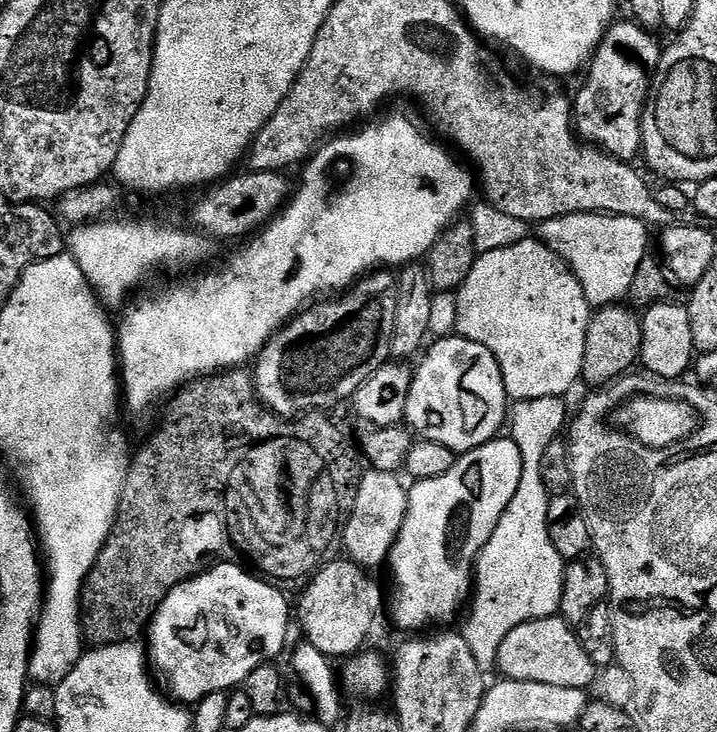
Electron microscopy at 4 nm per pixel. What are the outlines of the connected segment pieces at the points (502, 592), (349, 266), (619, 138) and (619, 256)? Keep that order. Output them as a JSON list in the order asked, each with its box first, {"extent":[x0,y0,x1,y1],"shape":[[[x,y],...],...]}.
[{"extent":[462,396,569,674],"shape":[[[559,396],[530,398],[517,400],[510,408],[510,439],[522,454],[522,482],[518,482],[518,494],[510,498],[506,514],[502,514],[490,542],[486,542],[476,559],[474,599],[470,604],[472,613],[468,616],[468,625],[462,628],[470,651],[485,674],[497,671],[498,650],[502,642],[506,642],[506,634],[510,634],[510,630],[560,612],[566,561],[551,541],[548,520],[550,493],[542,474],[542,458],[546,454],[546,446],[558,438],[559,432],[556,431],[560,427],[563,429],[569,419],[564,403]]]},{"extent":[118,116,473,412],"shape":[[[388,116],[385,120],[378,121],[377,124],[367,124],[357,127],[347,134],[333,135],[331,139],[321,144],[312,153],[307,163],[303,165],[302,171],[304,173],[300,176],[301,188],[297,187],[288,203],[281,208],[279,214],[269,224],[264,225],[259,232],[255,233],[251,239],[241,243],[239,245],[241,248],[221,268],[212,268],[205,276],[196,276],[193,280],[186,281],[185,284],[176,284],[173,288],[166,289],[161,294],[160,300],[148,296],[145,300],[138,301],[136,305],[133,303],[123,313],[123,315],[125,314],[124,321],[121,322],[120,326],[118,324],[118,357],[119,375],[122,377],[122,386],[125,390],[127,410],[129,408],[132,412],[144,412],[147,408],[154,407],[162,396],[164,396],[163,398],[169,397],[178,387],[181,387],[190,379],[231,370],[237,366],[244,366],[247,365],[247,360],[249,362],[255,361],[261,350],[267,346],[269,340],[309,302],[315,301],[325,294],[339,294],[351,288],[357,280],[367,276],[369,272],[375,272],[385,266],[392,266],[388,264],[405,266],[427,257],[433,246],[438,242],[440,235],[454,223],[459,217],[456,215],[467,206],[468,199],[472,196],[473,173],[471,171],[468,173],[443,148],[445,145],[439,139],[436,139],[437,141],[431,140],[408,116]]]},{"extent":[574,18,662,162],"shape":[[[628,18],[622,20],[609,28],[587,65],[588,81],[574,96],[574,124],[585,141],[614,158],[632,162],[644,146],[644,110],[660,68],[662,49],[649,29]]]},{"extent":[536,212,649,307],"shape":[[[579,212],[546,220],[536,230],[540,242],[565,261],[579,280],[591,307],[608,307],[629,295],[634,276],[647,257],[649,225],[629,215]]]}]

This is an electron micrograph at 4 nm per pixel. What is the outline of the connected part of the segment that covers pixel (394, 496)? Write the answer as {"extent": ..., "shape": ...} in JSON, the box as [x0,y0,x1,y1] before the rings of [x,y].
{"extent":[342,471,408,570],"shape":[[[365,471],[362,486],[354,506],[346,516],[342,528],[342,544],[348,547],[347,555],[365,570],[373,570],[381,564],[387,565],[396,539],[404,526],[408,514],[408,488],[394,472]]]}

